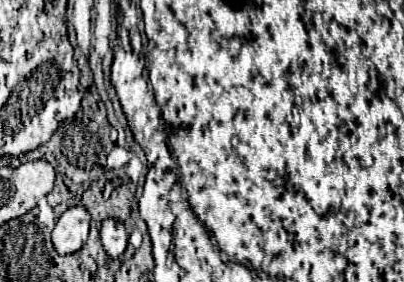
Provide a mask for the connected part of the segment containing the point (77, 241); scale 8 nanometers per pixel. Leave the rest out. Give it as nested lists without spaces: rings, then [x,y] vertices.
[[[70,207],[66,213],[60,215],[52,231],[54,249],[60,255],[80,251],[80,247],[86,243],[88,237],[88,225],[90,225],[88,211],[84,207]]]

